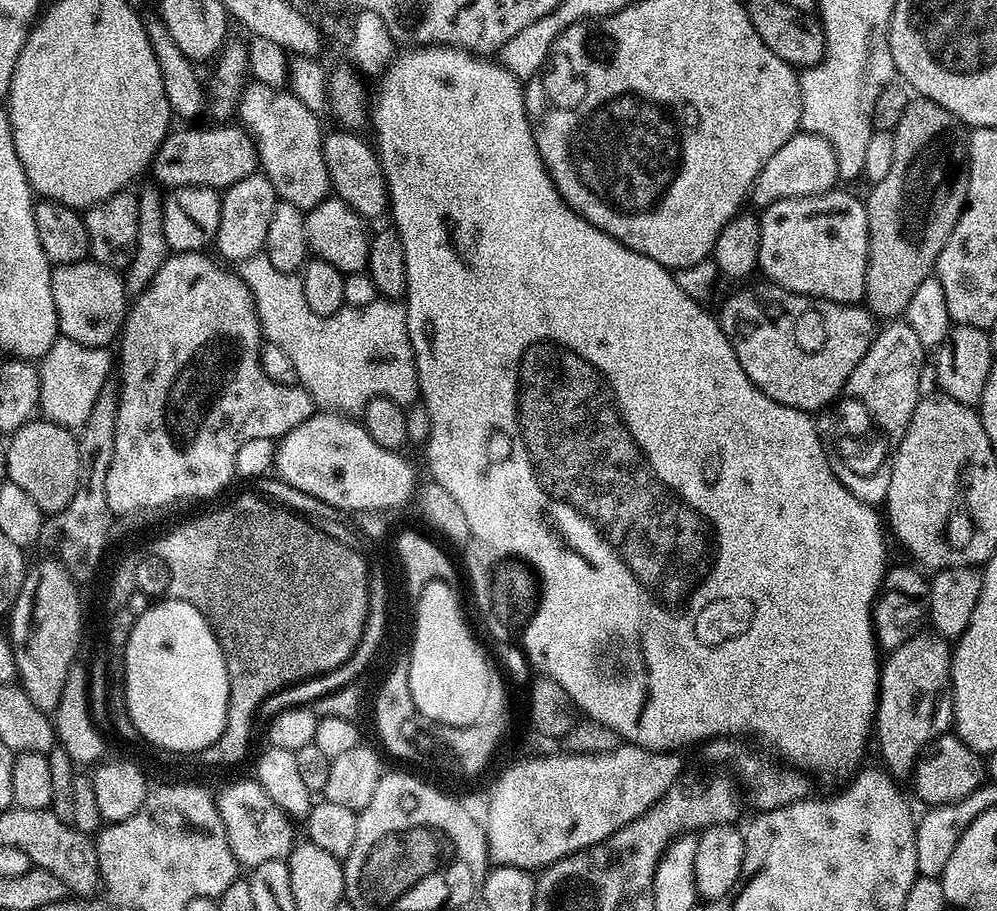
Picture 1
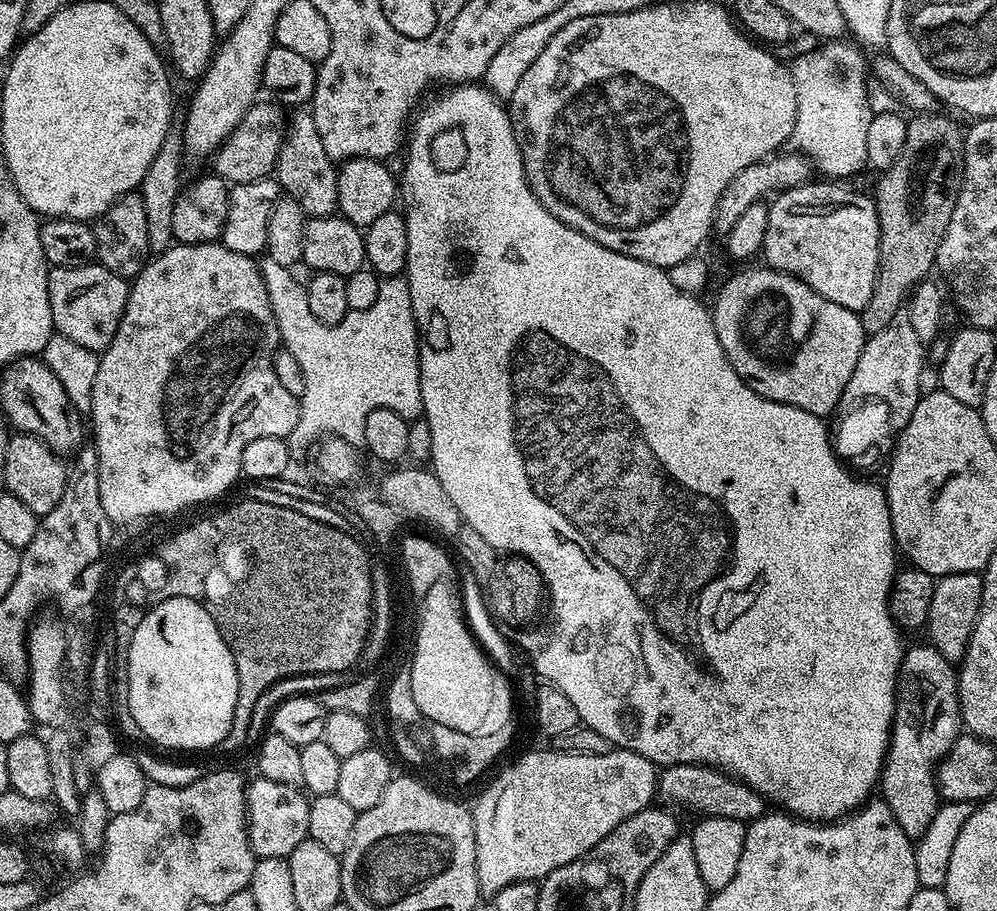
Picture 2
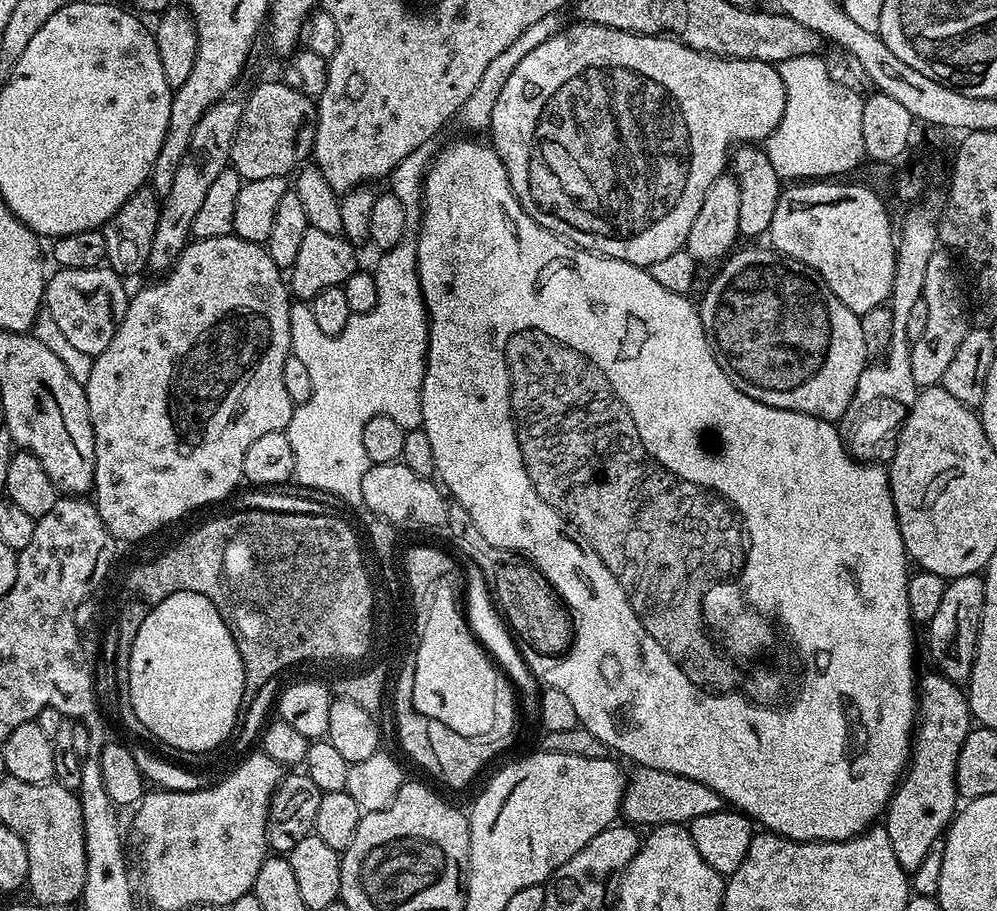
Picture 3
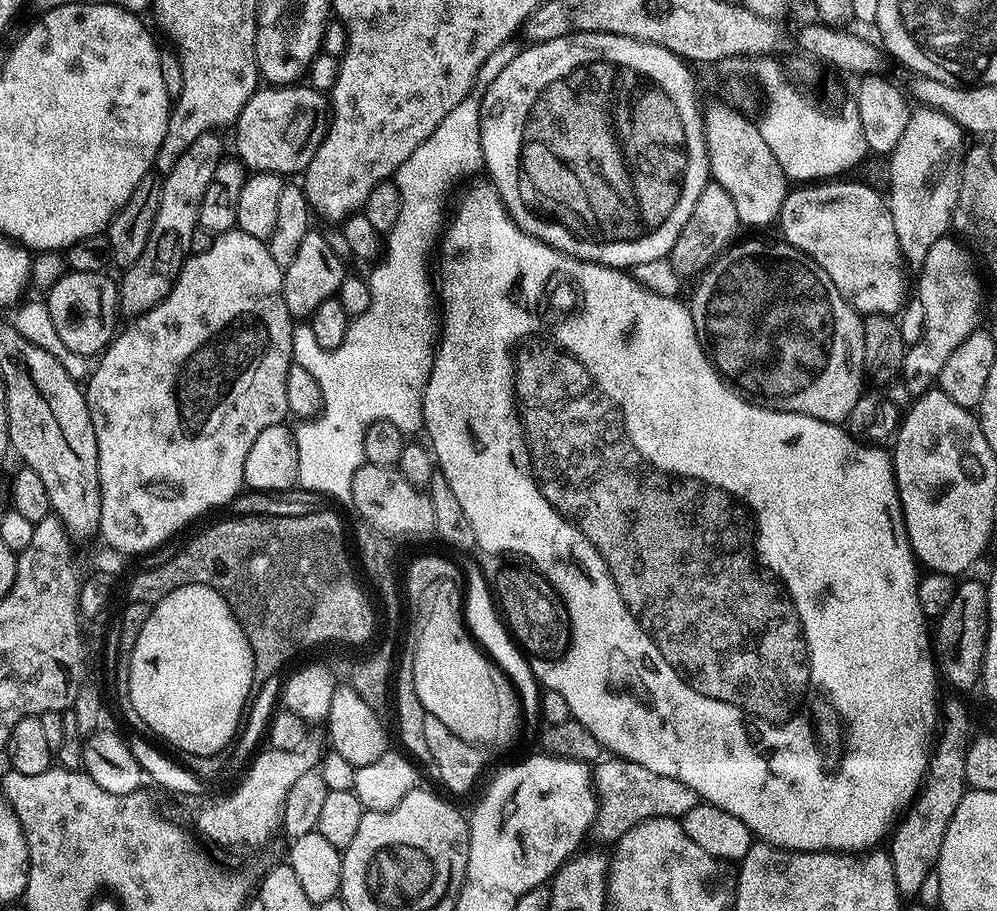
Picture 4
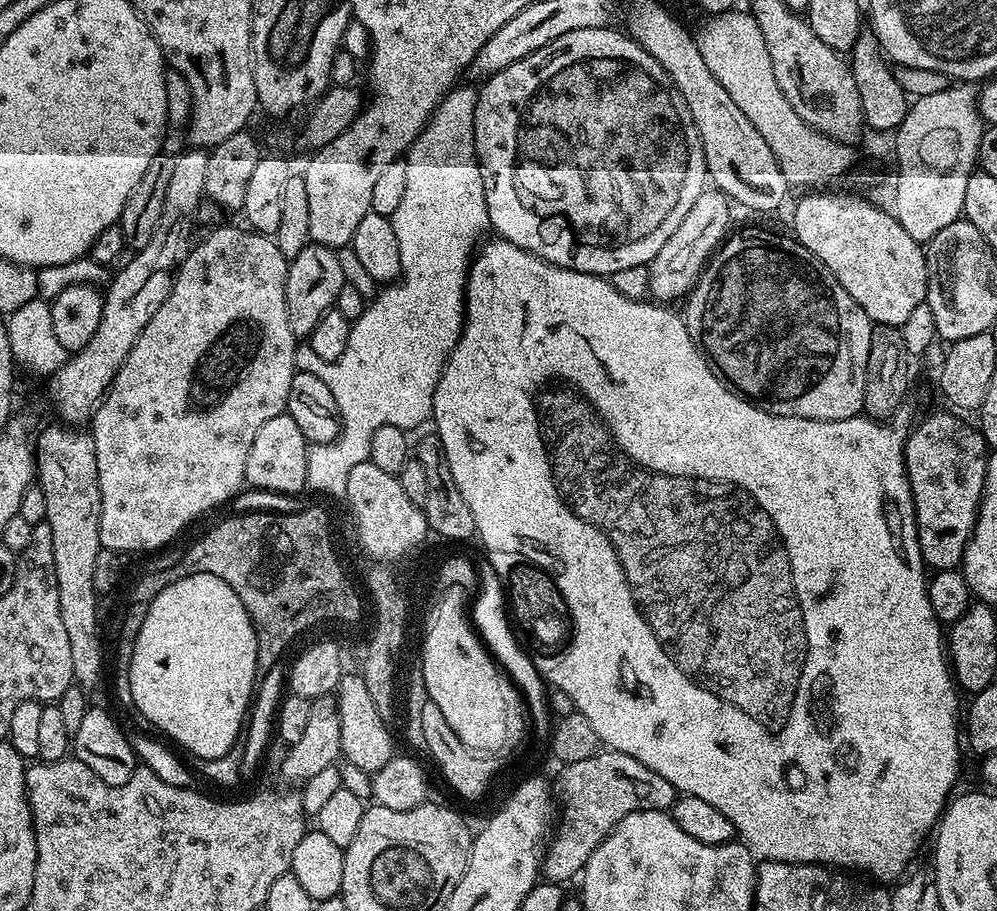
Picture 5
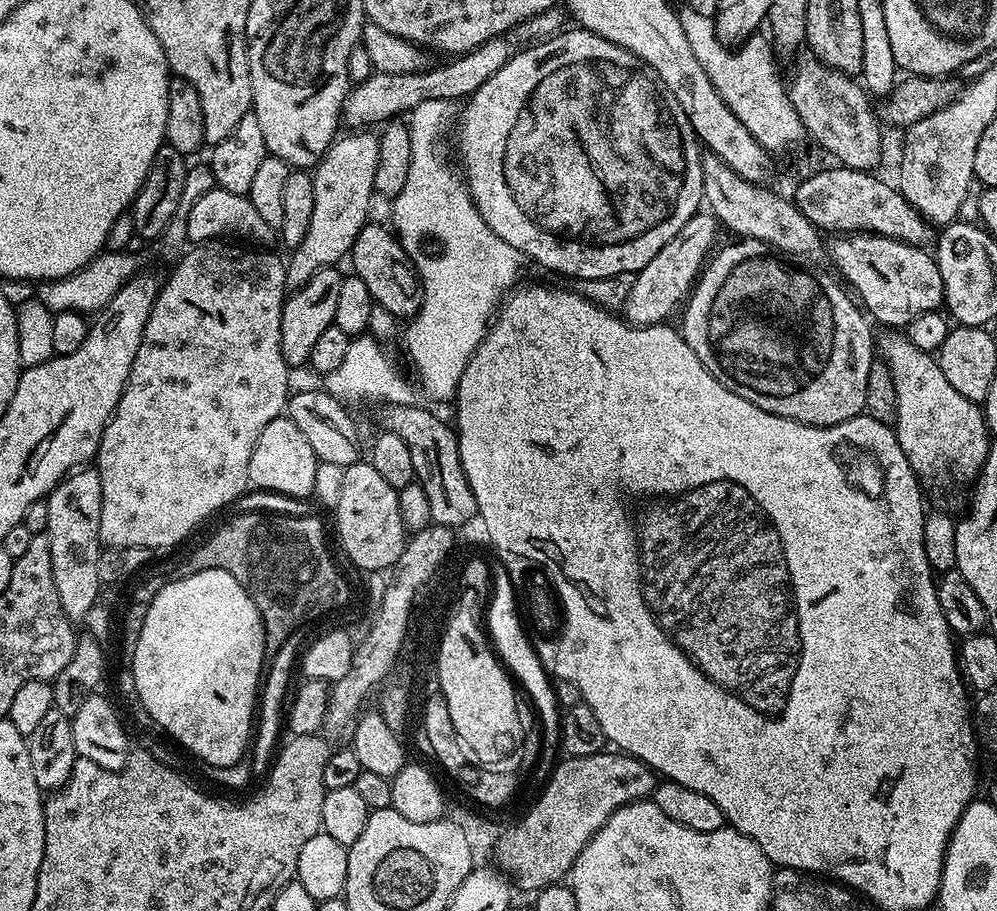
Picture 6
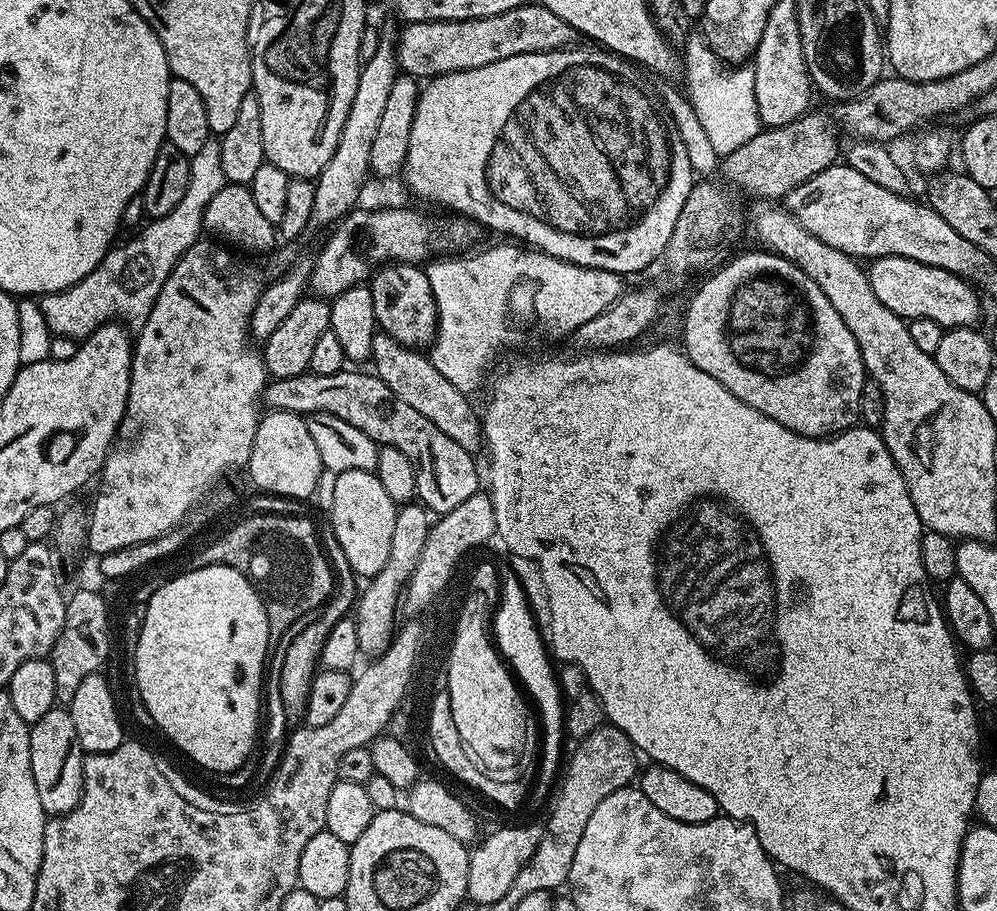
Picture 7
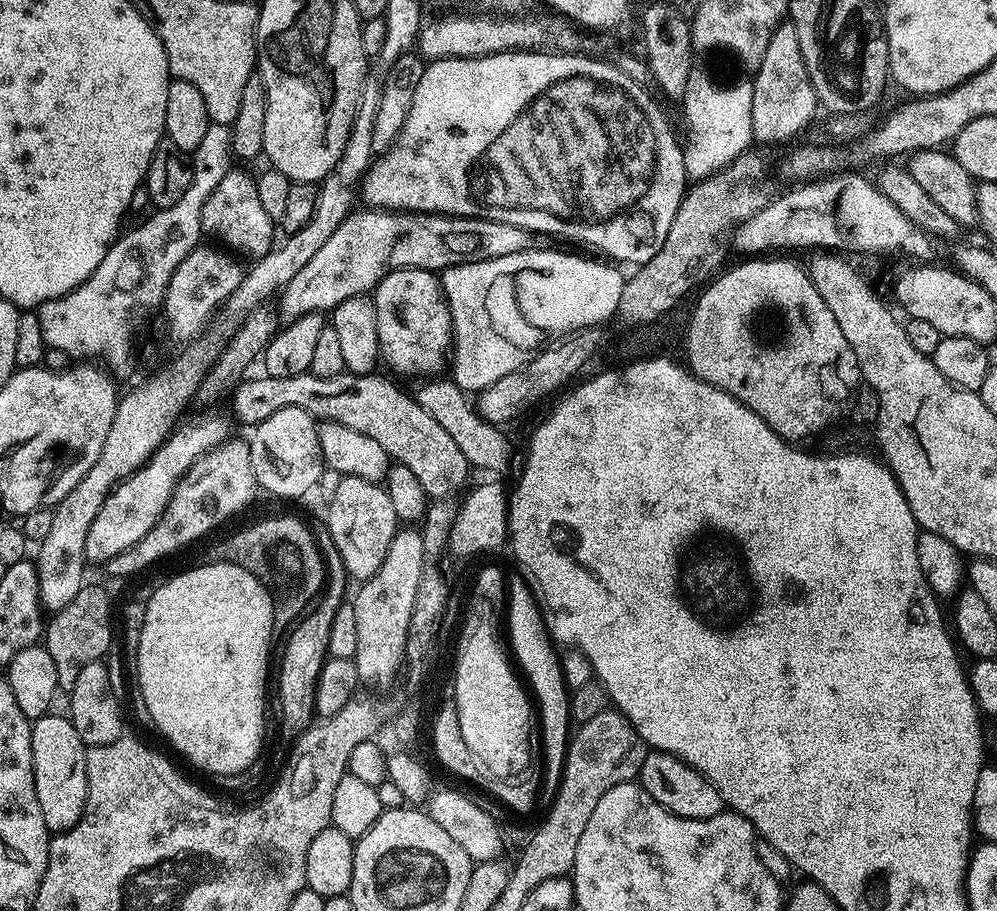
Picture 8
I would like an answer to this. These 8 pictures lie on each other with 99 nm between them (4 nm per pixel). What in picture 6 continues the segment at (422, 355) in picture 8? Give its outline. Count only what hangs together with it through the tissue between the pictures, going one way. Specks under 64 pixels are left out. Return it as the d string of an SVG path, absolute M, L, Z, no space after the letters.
M375 222L365 224L352 247L351 260L351 271L362 278L362 282L366 282L366 290L370 290L376 306L384 307L397 318L411 318L416 315L424 297L424 289L420 286L420 275L417 274L411 258L391 227L383 228Z

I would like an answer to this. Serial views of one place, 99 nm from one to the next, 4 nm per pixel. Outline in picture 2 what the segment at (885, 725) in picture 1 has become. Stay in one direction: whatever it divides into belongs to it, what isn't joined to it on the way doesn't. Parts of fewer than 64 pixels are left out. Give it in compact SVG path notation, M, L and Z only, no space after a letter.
M923 642L900 657L900 672L896 675L896 709L892 719L892 736L888 740L888 752L884 756L884 768L880 771L879 795L890 806L894 818L898 818L898 826L906 835L919 838L926 834L926 826L934 819L939 810L942 797L936 786L936 770L941 760L954 746L954 742L962 735L960 718L960 685L958 672L953 661L942 658L931 643Z

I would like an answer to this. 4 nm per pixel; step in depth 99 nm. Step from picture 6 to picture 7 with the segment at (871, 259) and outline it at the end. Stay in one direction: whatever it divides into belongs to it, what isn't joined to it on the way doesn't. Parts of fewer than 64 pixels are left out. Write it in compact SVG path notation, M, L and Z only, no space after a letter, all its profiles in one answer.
M879 256L867 265L866 271L870 290L874 290L878 302L882 302L886 310L894 310L894 314L906 322L914 318L930 318L945 330L970 328L981 323L977 289L962 276L901 256Z

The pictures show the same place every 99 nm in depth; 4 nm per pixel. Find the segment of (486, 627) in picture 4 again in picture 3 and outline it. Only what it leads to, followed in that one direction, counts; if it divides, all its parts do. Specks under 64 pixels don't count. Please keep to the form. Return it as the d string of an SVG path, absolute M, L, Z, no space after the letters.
M467 561L464 566L464 609L465 616L468 617L468 626L472 629L473 635L480 641L484 650L492 656L497 667L515 686L521 696L523 705L525 702L526 705L535 707L540 693L538 687L536 688L536 684L538 685L537 677L534 672L531 672L522 656L523 651L519 648L508 626L504 623L499 609L496 608L495 601L492 599L490 591L488 591L484 572L472 561Z

